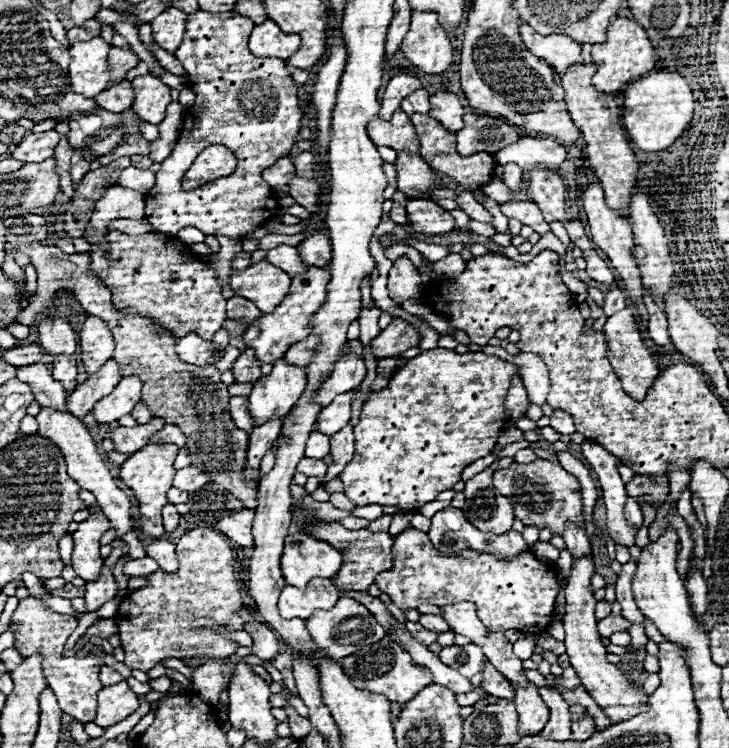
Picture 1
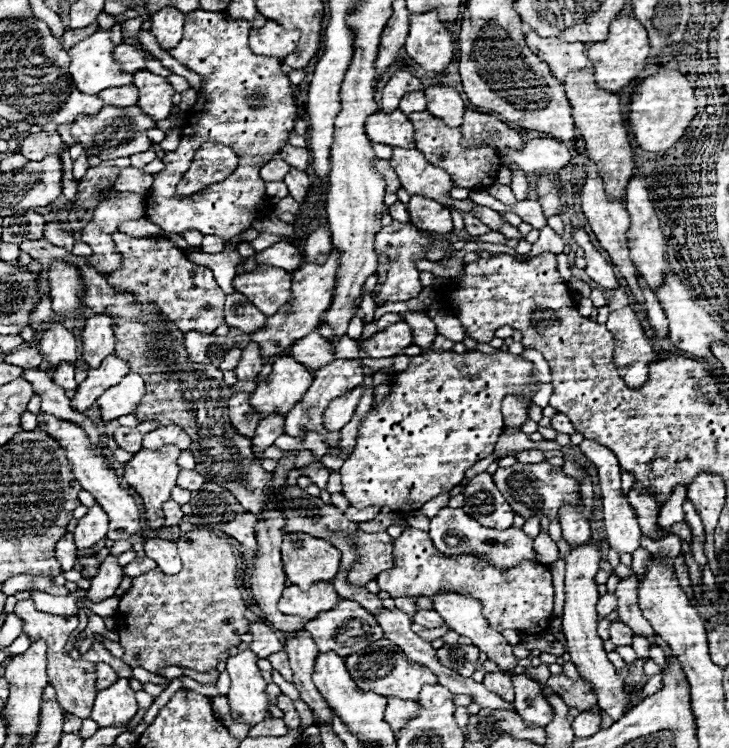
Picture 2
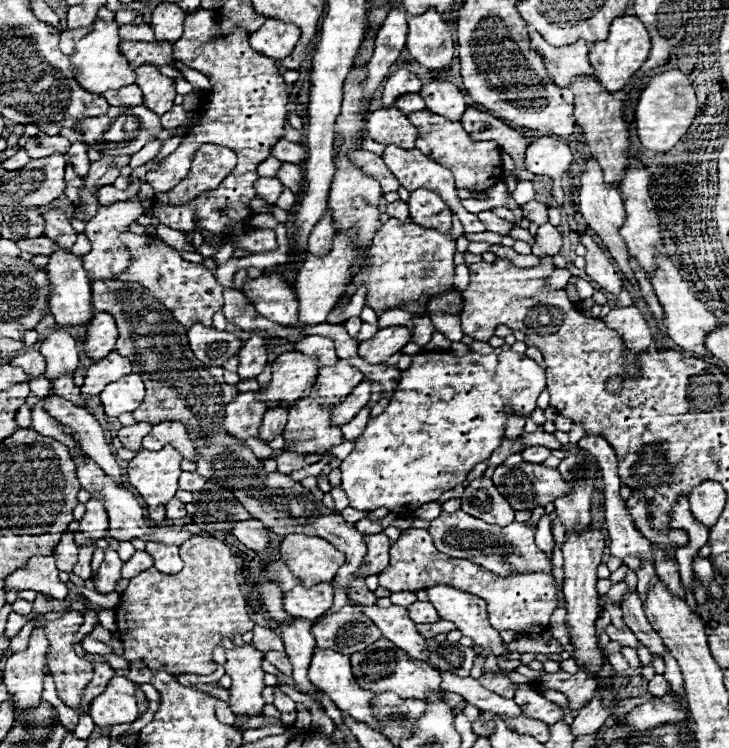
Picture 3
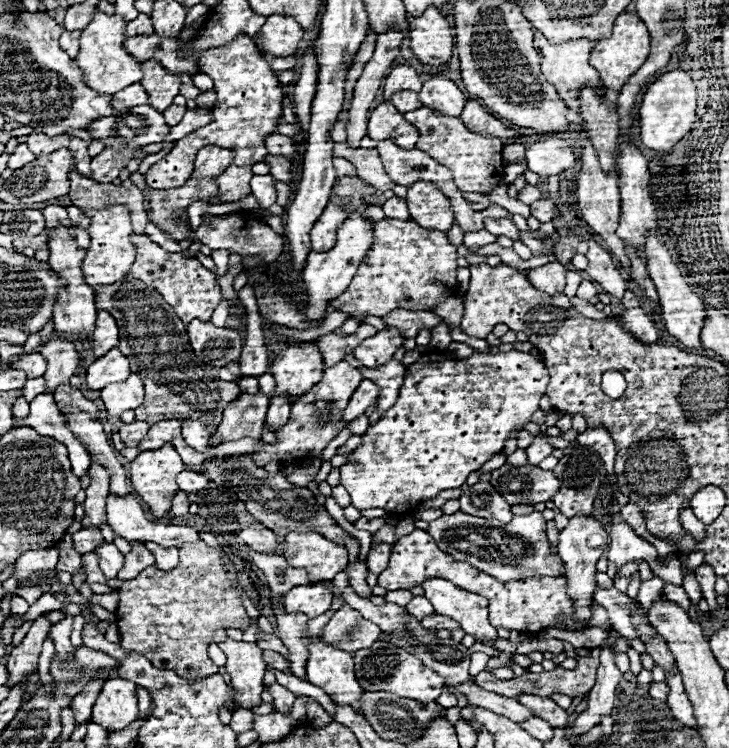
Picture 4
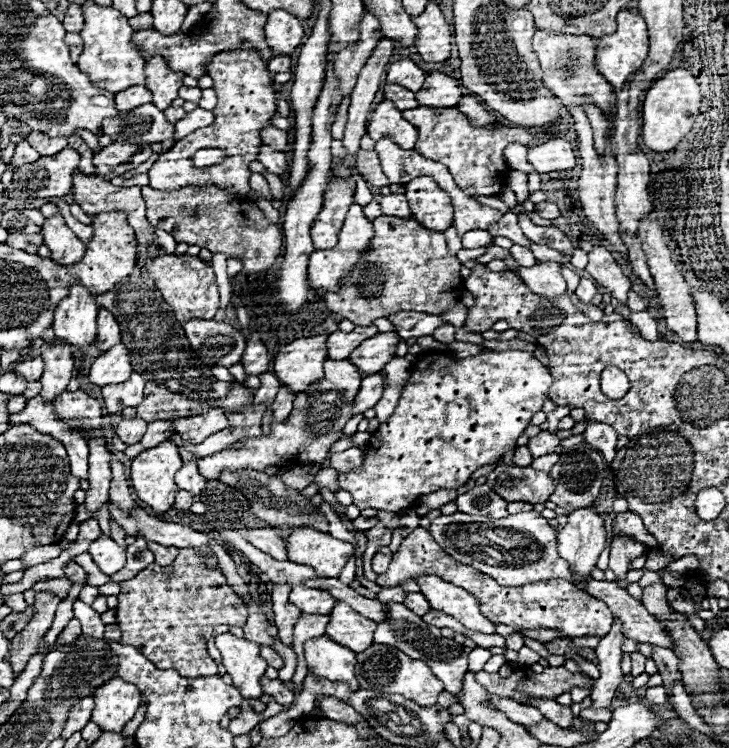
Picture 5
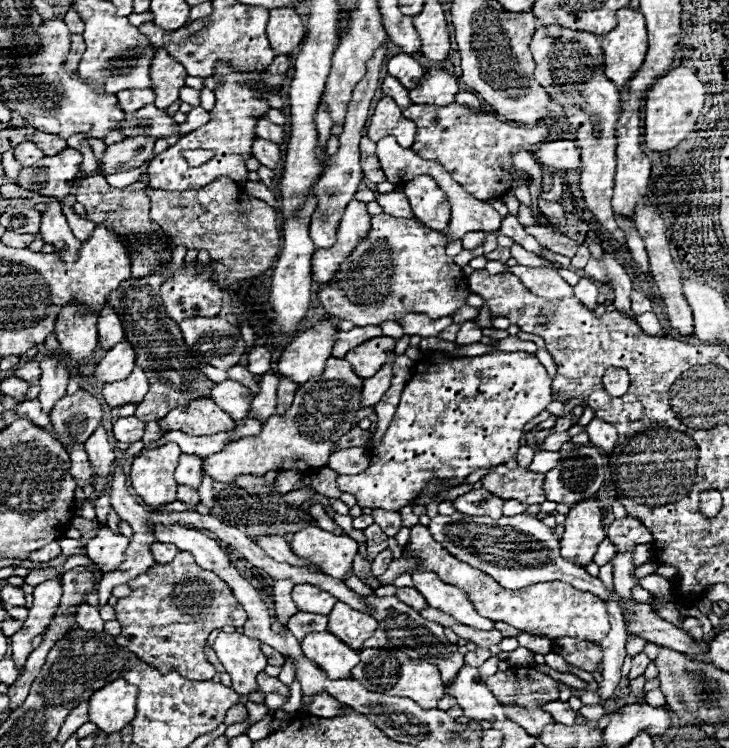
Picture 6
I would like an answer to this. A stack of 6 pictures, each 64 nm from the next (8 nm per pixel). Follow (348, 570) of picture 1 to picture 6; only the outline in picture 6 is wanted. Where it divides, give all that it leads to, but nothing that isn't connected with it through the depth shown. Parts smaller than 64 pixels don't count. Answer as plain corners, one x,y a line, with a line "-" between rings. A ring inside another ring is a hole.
390,550
380,552
380,554
374,558
374,562
372,562
372,574
374,574
374,576
382,576
382,574
388,570
390,562
392,562
392,552
390,552

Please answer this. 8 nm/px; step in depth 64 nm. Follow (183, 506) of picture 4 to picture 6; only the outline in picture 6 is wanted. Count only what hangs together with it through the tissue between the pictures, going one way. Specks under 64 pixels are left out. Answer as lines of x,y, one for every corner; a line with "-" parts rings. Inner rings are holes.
178,486
178,500
194,506
194,504
200,502
200,496
198,496
198,490
194,490
190,486

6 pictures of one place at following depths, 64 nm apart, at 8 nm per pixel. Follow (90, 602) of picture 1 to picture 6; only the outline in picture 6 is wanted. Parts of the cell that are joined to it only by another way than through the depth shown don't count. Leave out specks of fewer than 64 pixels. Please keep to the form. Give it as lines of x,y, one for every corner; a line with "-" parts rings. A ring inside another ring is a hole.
100,526
98,534
88,540
86,550
88,558
94,560
102,572
112,572
124,560
124,550
128,546
128,538
112,532
108,526

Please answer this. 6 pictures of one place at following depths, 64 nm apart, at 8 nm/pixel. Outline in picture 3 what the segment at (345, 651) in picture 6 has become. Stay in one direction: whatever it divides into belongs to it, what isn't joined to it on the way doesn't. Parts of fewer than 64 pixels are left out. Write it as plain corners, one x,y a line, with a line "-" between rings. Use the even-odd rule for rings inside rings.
314,648
314,654
312,654
312,662
310,662
310,668
308,668
308,676
310,676
310,682
326,692
330,696
330,700
342,710
346,712
348,716
352,716
354,720
362,720
366,722
368,726
372,726
374,730
378,730
378,722
370,710
370,698
374,696
372,692
368,690
362,690
356,680
354,680
354,674
352,674
352,668
350,668
350,656
346,654
340,654
340,652
334,652
330,648

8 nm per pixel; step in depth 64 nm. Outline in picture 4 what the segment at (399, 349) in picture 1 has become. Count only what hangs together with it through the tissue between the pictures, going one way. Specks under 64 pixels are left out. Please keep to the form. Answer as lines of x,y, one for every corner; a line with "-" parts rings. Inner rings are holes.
386,328
376,336
364,340
352,354
364,368
378,368
392,360
394,352
404,344
404,338
396,328

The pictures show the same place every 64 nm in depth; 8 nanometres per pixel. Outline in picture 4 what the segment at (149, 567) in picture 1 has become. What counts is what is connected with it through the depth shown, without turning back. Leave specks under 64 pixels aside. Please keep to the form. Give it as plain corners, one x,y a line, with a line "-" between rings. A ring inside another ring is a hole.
144,544
132,546
132,550
126,554
124,568
118,572
116,578
120,578
120,580
132,580
134,576
138,576
150,564
154,564
154,556
146,550
146,546

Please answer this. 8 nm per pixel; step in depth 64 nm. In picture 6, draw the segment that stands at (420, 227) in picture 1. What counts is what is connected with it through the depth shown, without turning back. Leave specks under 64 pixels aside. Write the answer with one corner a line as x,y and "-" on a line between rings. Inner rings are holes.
416,176
404,184
404,194
410,200
416,220
422,220
428,228
444,230
450,222
450,204
444,192
430,176

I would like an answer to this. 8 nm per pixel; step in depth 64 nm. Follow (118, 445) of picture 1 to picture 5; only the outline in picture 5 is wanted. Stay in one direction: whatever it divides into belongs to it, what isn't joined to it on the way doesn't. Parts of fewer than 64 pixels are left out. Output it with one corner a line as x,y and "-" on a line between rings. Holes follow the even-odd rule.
130,418
130,420
122,420
118,426
116,426
116,436
126,442
128,446
130,444
136,444
142,440
144,432
146,432
146,420
138,420
138,418

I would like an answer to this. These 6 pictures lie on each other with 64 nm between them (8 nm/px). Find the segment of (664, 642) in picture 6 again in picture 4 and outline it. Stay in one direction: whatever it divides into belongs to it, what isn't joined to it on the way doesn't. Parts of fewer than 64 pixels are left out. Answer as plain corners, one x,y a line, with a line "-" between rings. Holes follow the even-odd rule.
456,512
450,516
444,514
438,520
430,522
428,532
442,552
454,556
456,560
472,564
480,572
486,572
500,582
534,576
564,576
564,562
554,552
546,536
546,520
542,512
514,516
506,524
498,524
496,520
478,518
464,512
-
614,586
610,588
596,588
594,590
594,602
602,604
608,614
610,614
610,620
612,620
612,628
618,630
624,638
640,638
638,636
638,630
634,628
632,624
632,614
638,610
638,604
636,600
632,600
630,596
618,592

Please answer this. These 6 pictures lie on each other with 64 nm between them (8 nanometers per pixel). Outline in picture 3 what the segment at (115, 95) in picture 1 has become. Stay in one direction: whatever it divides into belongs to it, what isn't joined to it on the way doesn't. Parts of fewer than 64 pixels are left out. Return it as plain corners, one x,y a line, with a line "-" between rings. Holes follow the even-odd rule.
130,84
126,88
120,88
120,90
108,90
102,94
110,106
134,106
134,104
142,104
142,90
136,86
136,84

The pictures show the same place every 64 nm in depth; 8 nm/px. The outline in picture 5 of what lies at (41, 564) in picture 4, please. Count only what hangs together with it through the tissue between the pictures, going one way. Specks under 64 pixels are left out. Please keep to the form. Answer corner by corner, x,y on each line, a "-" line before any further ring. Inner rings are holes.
58,544
36,546
36,548
28,550
28,552
22,556
22,562
26,564
26,568
30,568
30,566
36,566
36,564
42,564
42,562
48,562
48,560
56,558
60,552
62,552
62,548
60,548

